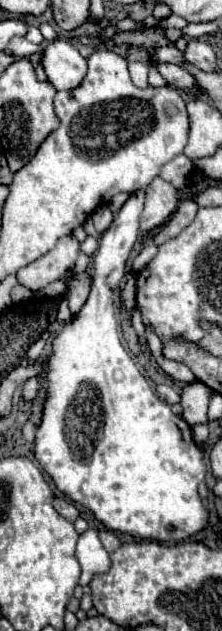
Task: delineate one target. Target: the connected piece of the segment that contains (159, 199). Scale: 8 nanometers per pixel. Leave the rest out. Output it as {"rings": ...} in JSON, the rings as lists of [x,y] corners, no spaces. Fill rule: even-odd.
{"rings":[[[155,177],[151,185],[145,189],[145,209],[141,215],[141,229],[143,231],[157,229],[171,217],[177,205],[179,205],[177,189],[169,181]]]}

